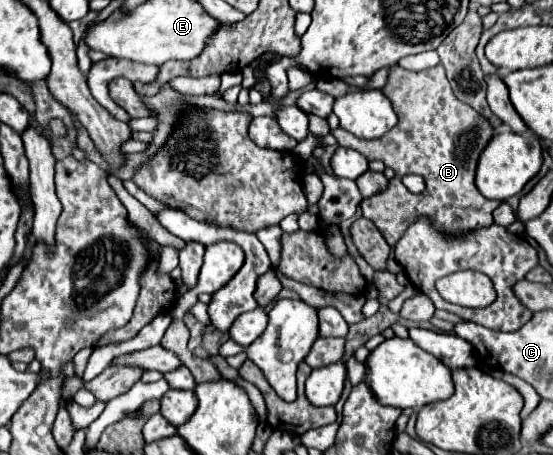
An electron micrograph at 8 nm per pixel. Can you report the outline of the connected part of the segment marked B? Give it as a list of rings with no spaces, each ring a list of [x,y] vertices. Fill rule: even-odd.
[[[442,64],[420,72],[394,66],[384,90],[386,96],[394,102],[394,110],[400,120],[398,126],[390,130],[390,134],[386,134],[386,138],[362,140],[354,138],[354,134],[342,128],[330,132],[336,138],[338,146],[354,148],[368,160],[382,160],[396,172],[396,176],[390,180],[390,188],[386,188],[384,194],[374,194],[372,198],[362,200],[360,208],[364,218],[376,224],[388,244],[398,242],[406,226],[414,222],[418,214],[430,214],[430,218],[434,218],[434,222],[438,222],[442,230],[452,234],[460,234],[462,230],[476,230],[478,226],[490,226],[494,222],[492,212],[502,202],[484,198],[474,186],[478,156],[494,136],[490,122],[454,96]],[[406,174],[422,174],[426,190],[412,194],[402,184],[402,176]]]

